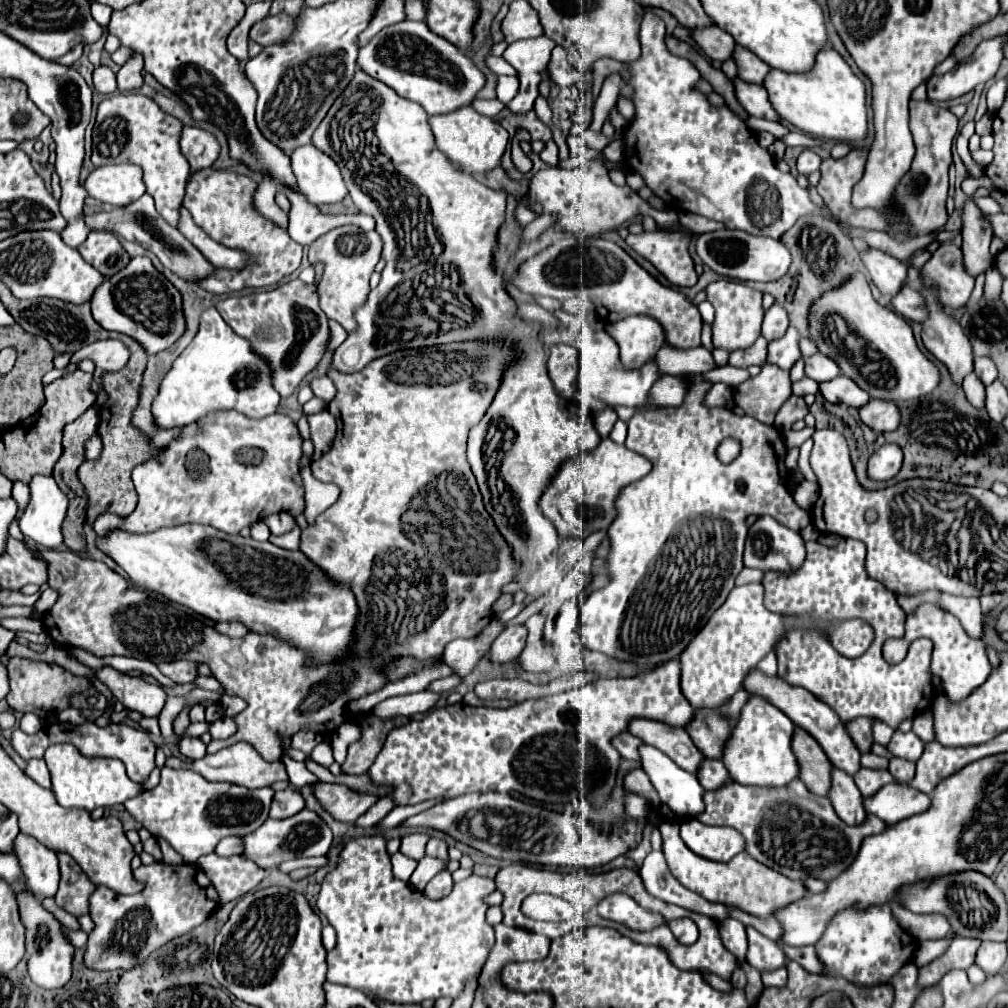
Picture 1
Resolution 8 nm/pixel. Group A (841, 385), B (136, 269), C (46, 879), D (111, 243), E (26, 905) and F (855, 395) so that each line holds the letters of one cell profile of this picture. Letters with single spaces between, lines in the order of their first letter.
A F
B
C
D
E

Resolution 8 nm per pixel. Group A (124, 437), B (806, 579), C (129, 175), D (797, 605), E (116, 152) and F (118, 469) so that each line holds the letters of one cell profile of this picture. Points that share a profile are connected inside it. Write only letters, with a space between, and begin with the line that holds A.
A F
B D
C
E

